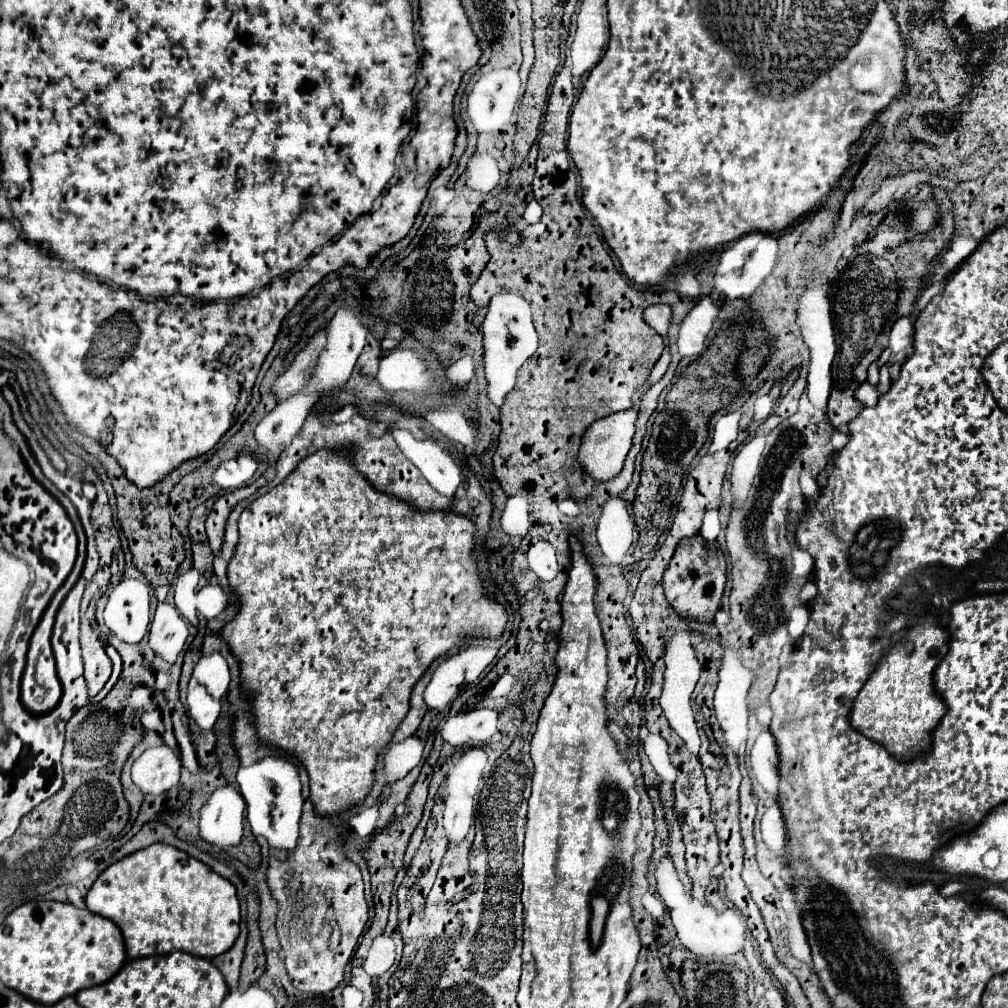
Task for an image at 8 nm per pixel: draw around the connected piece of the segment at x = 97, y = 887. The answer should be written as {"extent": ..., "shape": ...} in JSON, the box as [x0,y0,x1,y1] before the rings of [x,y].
{"extent":[86,844,240,960],"shape":[[[152,844],[108,866],[86,896],[90,912],[112,920],[124,936],[130,960],[188,952],[210,960],[230,950],[240,934],[240,902],[230,880],[186,852]]]}

